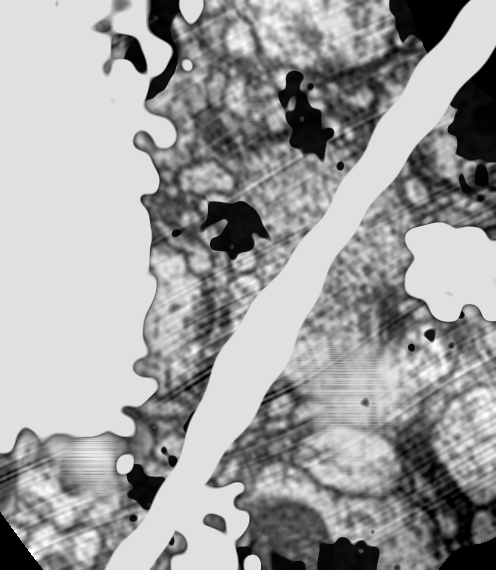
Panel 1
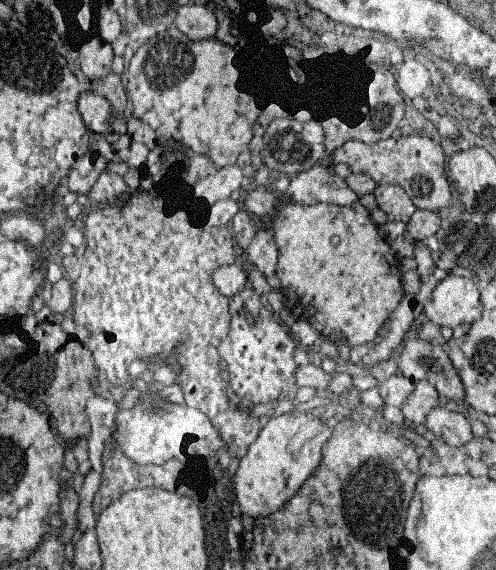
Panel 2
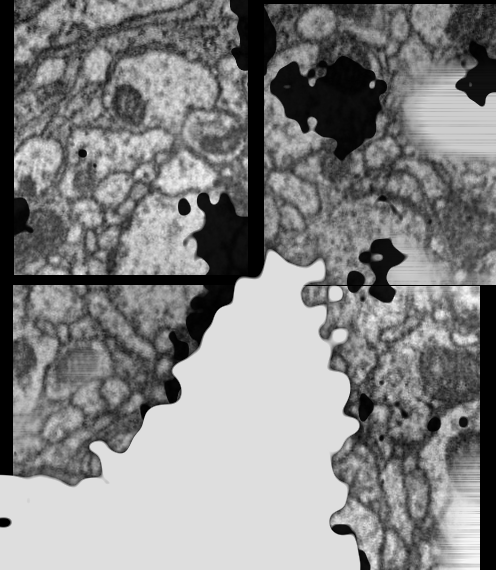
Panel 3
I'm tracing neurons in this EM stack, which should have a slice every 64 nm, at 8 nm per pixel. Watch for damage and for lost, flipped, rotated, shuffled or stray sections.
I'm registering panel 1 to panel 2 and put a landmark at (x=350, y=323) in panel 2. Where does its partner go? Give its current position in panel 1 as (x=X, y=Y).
(x=169, y=363)

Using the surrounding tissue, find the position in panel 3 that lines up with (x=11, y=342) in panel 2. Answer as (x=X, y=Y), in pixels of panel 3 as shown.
(x=467, y=342)

